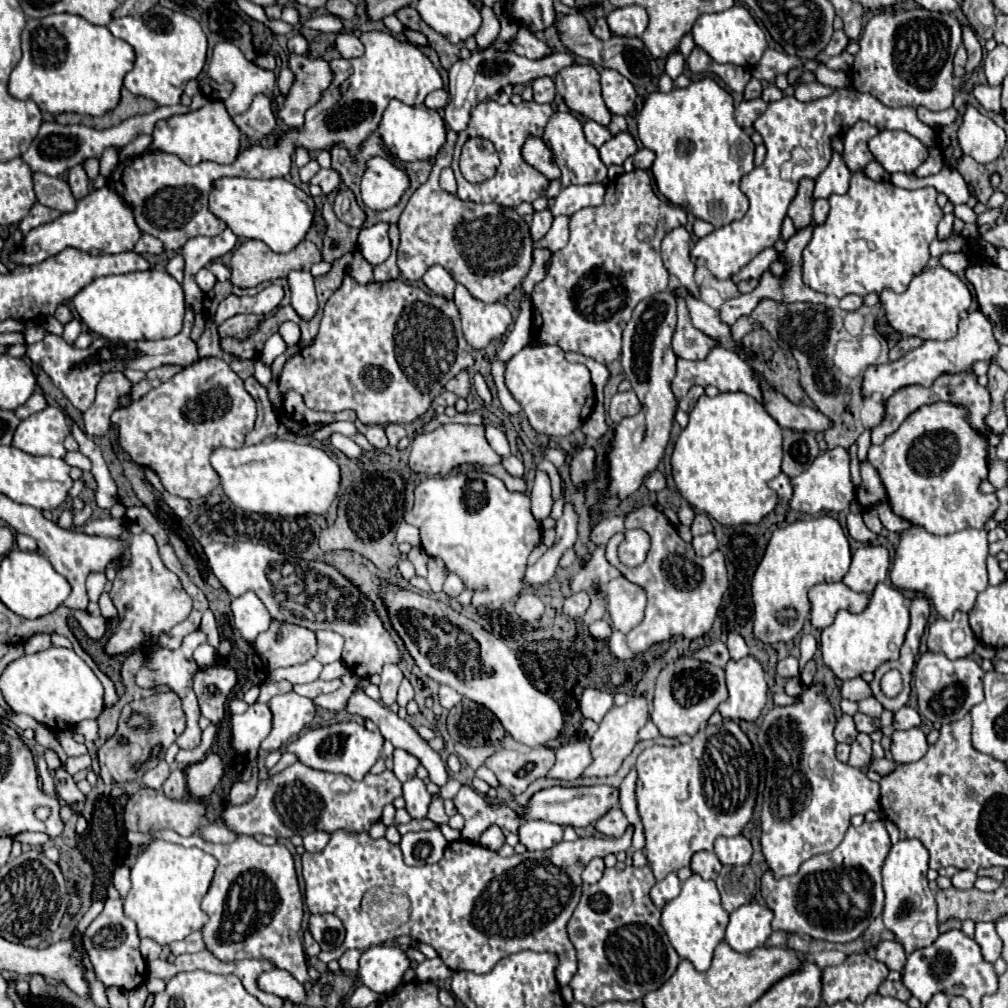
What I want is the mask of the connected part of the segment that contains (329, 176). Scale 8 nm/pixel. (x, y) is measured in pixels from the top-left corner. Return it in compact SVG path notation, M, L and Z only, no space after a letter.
M328 168L328 170L320 170L314 178L312 178L314 184L318 184L322 188L322 192L328 196L332 194L334 190L338 190L338 186L342 184L342 178L340 178L340 172L336 172L334 168Z

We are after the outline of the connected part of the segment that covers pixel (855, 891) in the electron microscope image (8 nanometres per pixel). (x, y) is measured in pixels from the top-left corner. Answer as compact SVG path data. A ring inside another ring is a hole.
M876 820L876 824L864 822L858 828L850 826L836 850L812 856L794 876L774 880L772 872L766 872L762 876L764 890L760 888L760 892L774 912L772 930L808 934L826 942L852 942L860 938L884 908L882 864L888 852L888 832L882 820Z

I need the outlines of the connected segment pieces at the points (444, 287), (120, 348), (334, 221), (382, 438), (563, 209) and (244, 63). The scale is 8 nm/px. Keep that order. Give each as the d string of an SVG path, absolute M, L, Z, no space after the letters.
M434 264L430 266L424 276L422 276L422 282L438 296L444 296L446 300L452 300L452 294L454 294L454 286L456 282L452 280L452 276L440 266L440 264Z
M188 310L184 316L184 328L180 334L164 340L142 340L142 342L118 342L118 340L108 340L108 338L96 338L86 350L78 350L70 344L66 344L60 336L48 334L44 340L36 344L26 346L26 356L42 366L42 370L52 378L52 382L64 392L64 396L72 402L74 408L80 412L86 412L90 404L96 398L96 386L100 382L100 376L110 370L154 370L160 366L190 366L192 362L198 360L198 350L196 342L190 338L190 330L194 326L194 314Z
M328 196L322 214L324 214L326 224L328 224L322 256L324 256L324 260L334 262L334 260L338 260L342 254L352 252L352 250L356 248L356 240L358 240L360 230L358 230L358 228L350 228L350 226L346 226L344 222L340 222L340 220L336 218L336 214L334 214L334 198L332 198L332 196Z
M368 426L366 438L378 450L384 450L388 446L388 438L386 438L386 432L384 432L384 426Z
M572 184L568 188L562 188L562 192L556 196L554 206L550 208L552 216L572 216L574 212L586 208L586 206L598 206L604 198L604 186L602 184Z
M220 42L214 46L212 50L212 60L208 64L208 74L214 82L232 82L234 84L234 90L232 94L226 98L226 110L230 116L236 116L236 114L244 114L248 110L248 106L252 104L252 98L256 94L266 94L270 100L272 100L272 90L274 90L274 84L276 84L276 76L274 72L270 70L264 70L264 68L258 68L256 64L252 64L250 60L244 58L244 54L240 52L238 46L234 46L232 42Z

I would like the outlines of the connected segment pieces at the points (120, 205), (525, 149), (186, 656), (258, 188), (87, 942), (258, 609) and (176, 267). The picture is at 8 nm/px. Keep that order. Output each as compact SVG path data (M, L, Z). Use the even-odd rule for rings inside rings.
M104 186L98 190L90 190L90 194L84 196L84 200L78 200L74 212L62 214L52 224L42 224L40 228L28 232L24 236L22 248L12 256L12 260L18 264L38 264L50 256L56 256L64 248L78 248L90 254L116 254L132 250L140 236L142 230L134 222L132 208L110 186Z
M528 136L526 142L524 142L524 146L522 146L522 158L524 158L524 162L528 162L530 166L534 166L538 172L542 172L548 180L560 178L560 168L554 164L552 152L550 152L548 146L542 142L542 138Z
M199 629L191 632L186 637L178 648L178 650L158 650L158 652L150 652L148 658L146 658L146 664L144 668L138 672L138 686L142 688L150 688L154 682L166 682L176 694L178 698L182 700L182 708L184 708L184 714L186 714L186 730L184 734L178 736L176 744L184 750L192 750L200 744L200 738L202 738L202 730L196 728L198 724L198 718L200 718L200 708L198 708L198 702L196 702L196 696L192 692L192 676L194 672L198 670L198 666L190 660L192 658L193 651L195 647L198 647L200 644L207 642L206 635Z
M220 178L210 194L210 212L224 220L236 236L262 240L274 252L294 250L314 224L314 210L304 202L306 194L284 178Z
M106 900L104 910L84 932L84 946L92 960L94 972L104 986L120 986L122 990L134 990L146 982L146 962L138 950L140 938L136 924L122 912L122 900Z
M246 592L232 600L232 612L238 632L248 644L254 644L256 636L264 630L268 630L272 618L266 610L266 606L260 602L260 598L254 592Z
M176 254L176 256L174 256L170 262L168 262L166 270L168 270L168 274L170 274L174 280L182 282L182 272L184 272L184 258L182 258L180 254Z

